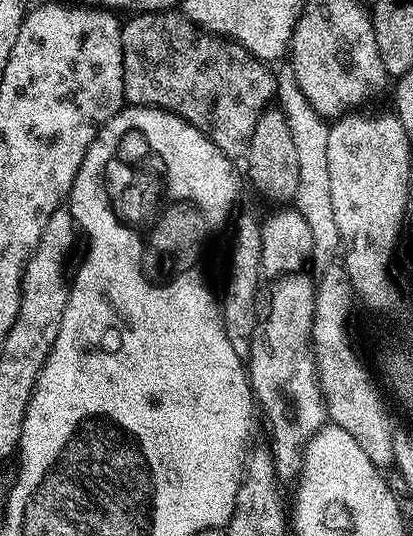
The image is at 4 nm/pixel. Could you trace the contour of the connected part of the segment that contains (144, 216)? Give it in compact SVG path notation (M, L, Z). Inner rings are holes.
M118 156L118 160L106 162L98 173L98 192L102 192L106 212L114 216L114 224L126 228L130 240L138 240L138 265L145 269L150 259L159 255L152 243L156 222L166 208L174 205L168 200L166 156Z

